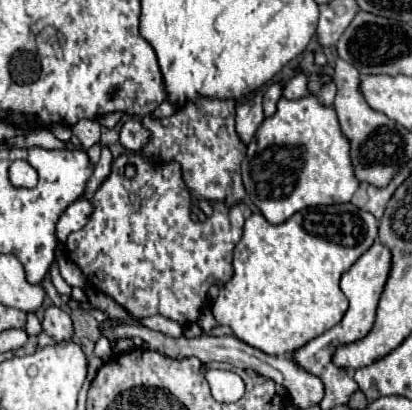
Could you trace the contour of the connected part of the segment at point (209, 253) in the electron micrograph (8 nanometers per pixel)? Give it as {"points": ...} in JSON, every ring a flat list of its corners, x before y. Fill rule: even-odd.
{"points":[[124,153,112,163,108,181,92,197,94,211,84,229,72,233,66,241,68,257,82,269,86,279,96,291,106,293,128,313,136,317,164,315,180,325,194,323,200,315,200,307,206,299,206,291,216,281,228,281,232,277,232,251,242,237,244,227,244,203,226,207,214,203,214,213,204,223,190,219,190,193,182,181,180,167,176,163,152,167,140,153],[134,165,136,175,128,179,124,167]]}

